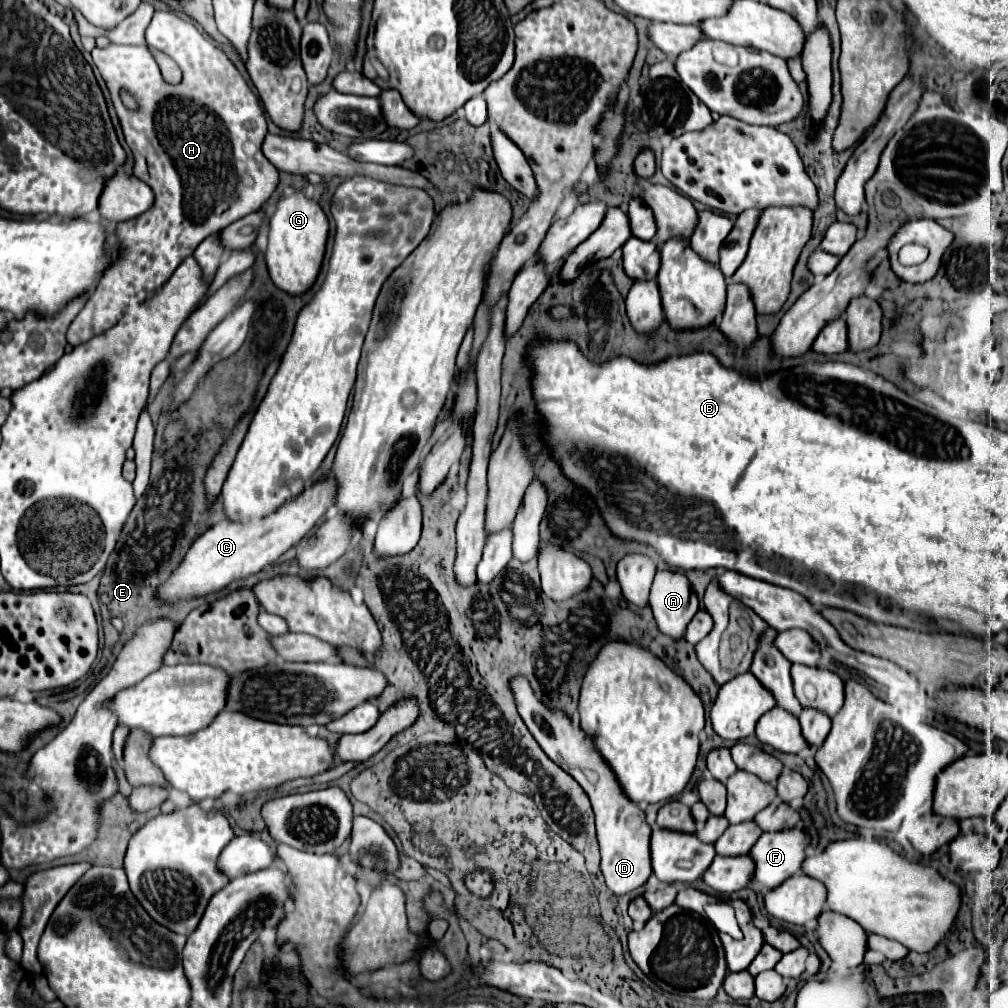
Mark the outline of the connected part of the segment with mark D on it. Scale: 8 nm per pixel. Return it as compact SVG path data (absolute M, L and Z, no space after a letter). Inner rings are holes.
M524 678L512 680L512 690L516 696L518 712L540 744L540 748L548 754L550 760L560 764L562 770L566 770L590 796L594 814L596 814L596 830L598 830L598 844L600 844L600 870L604 876L606 886L612 890L612 894L622 896L630 894L632 890L646 884L646 880L652 874L650 868L650 828L646 824L644 812L632 804L616 784L616 778L612 770L604 764L600 754L592 748L592 742L588 742L588 736L574 728L572 722L566 718L566 714L550 712L542 702L536 700L530 684Z

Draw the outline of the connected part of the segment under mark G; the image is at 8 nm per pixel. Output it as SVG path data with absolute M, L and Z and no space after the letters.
M294 190L290 196L282 194L274 204L274 212L270 216L270 232L266 248L266 264L274 284L294 296L308 290L318 276L324 258L326 238L328 238L328 218L322 212L320 204L308 198L302 190Z

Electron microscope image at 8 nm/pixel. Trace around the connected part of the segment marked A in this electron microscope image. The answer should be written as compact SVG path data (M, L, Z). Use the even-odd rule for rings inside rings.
M660 570L652 584L650 608L662 634L684 638L688 622L698 612L698 598L684 574Z

